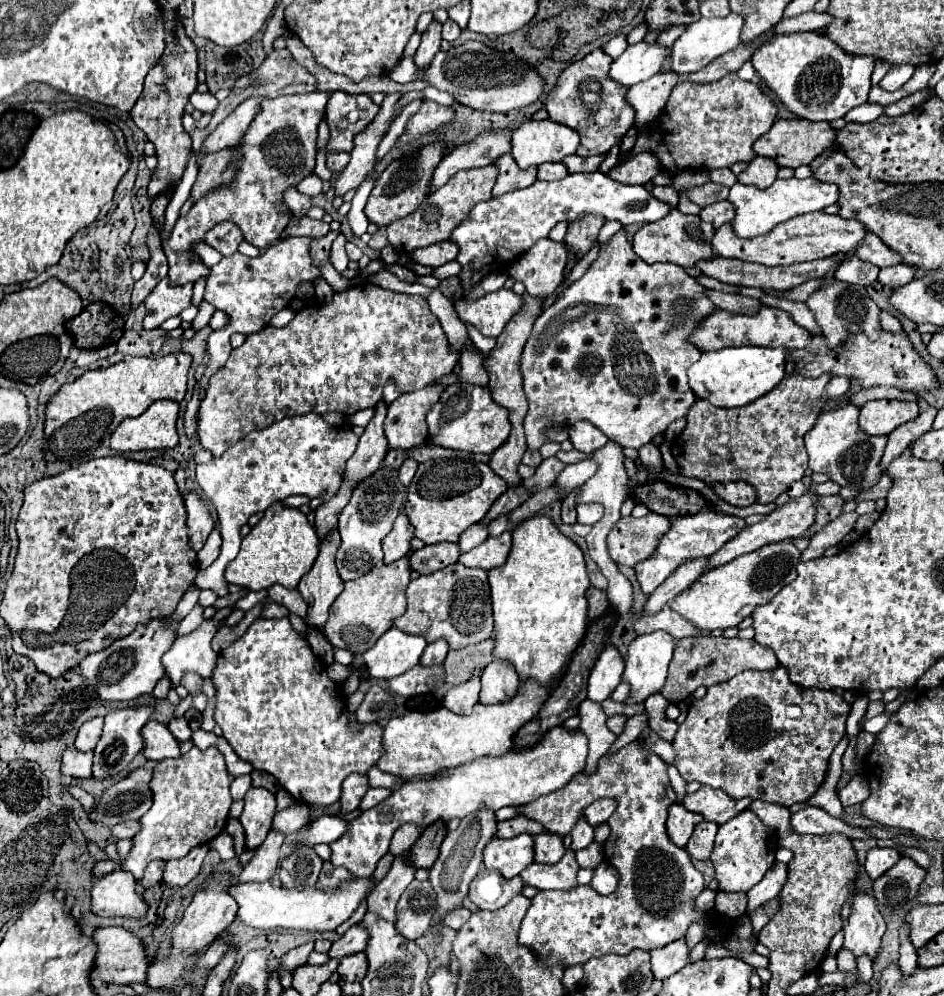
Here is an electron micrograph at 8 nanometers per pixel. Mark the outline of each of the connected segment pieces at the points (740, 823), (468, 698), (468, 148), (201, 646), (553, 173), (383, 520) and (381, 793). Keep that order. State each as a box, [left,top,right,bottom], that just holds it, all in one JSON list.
[[711,810,777,892],[443,676,479,714],[429,130,511,194],[161,620,217,688],[537,162,569,180],[335,466,405,582],[359,788,391,810]]

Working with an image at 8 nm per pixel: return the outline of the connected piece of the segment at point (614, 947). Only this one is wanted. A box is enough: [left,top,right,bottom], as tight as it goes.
[517,740,757,968]

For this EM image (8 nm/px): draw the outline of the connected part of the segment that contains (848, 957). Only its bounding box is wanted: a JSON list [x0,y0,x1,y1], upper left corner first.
[837,950,859,980]

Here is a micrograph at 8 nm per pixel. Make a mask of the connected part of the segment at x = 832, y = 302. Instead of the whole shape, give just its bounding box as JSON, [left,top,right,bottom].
[805,278,881,350]

